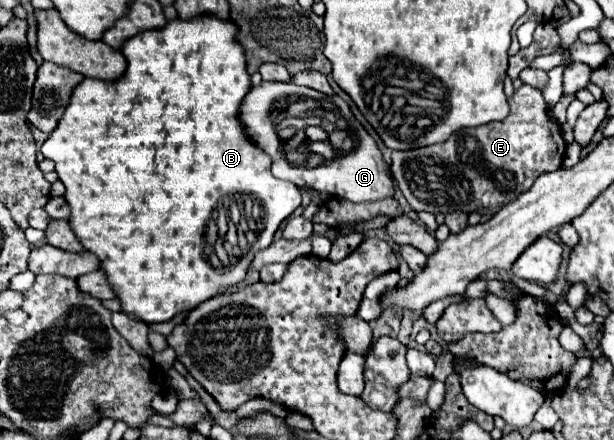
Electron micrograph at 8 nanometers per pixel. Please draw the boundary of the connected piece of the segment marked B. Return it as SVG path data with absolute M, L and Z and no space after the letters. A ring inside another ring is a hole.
M194 16L192 20L174 18L174 20L166 22L166 26L162 26L160 30L144 30L144 32L128 38L122 46L122 54L128 62L126 72L118 80L112 80L112 82L82 80L72 90L68 108L64 110L64 116L60 118L58 128L54 128L50 132L50 136L46 138L46 142L42 144L40 150L46 158L56 162L58 178L66 186L64 198L72 208L72 216L70 216L72 230L74 230L76 238L84 244L84 250L90 250L100 260L100 268L106 272L112 288L116 290L116 298L122 302L122 310L128 312L128 314L134 314L136 318L140 318L144 322L164 322L164 320L170 320L174 314L178 314L182 310L196 308L204 300L208 300L214 294L222 292L226 286L242 282L244 276L246 276L246 266L252 260L252 256L256 252L264 250L266 246L270 246L272 236L278 230L280 222L284 218L288 218L300 206L302 194L300 194L298 186L294 186L292 182L274 178L272 172L270 172L270 156L262 148L252 144L252 140L248 140L248 132L246 132L246 128L240 120L240 104L242 104L244 96L250 92L252 84L250 84L250 74L246 72L244 48L240 48L240 44L236 44L236 28L232 28L232 20L216 20L216 16ZM236 192L254 194L256 198L260 198L264 202L264 210L266 210L264 230L258 232L256 242L248 248L248 252L236 264L228 264L224 268L214 268L208 262L208 258L204 256L206 222L210 220L212 210L216 208L218 200L222 196L236 194Z

